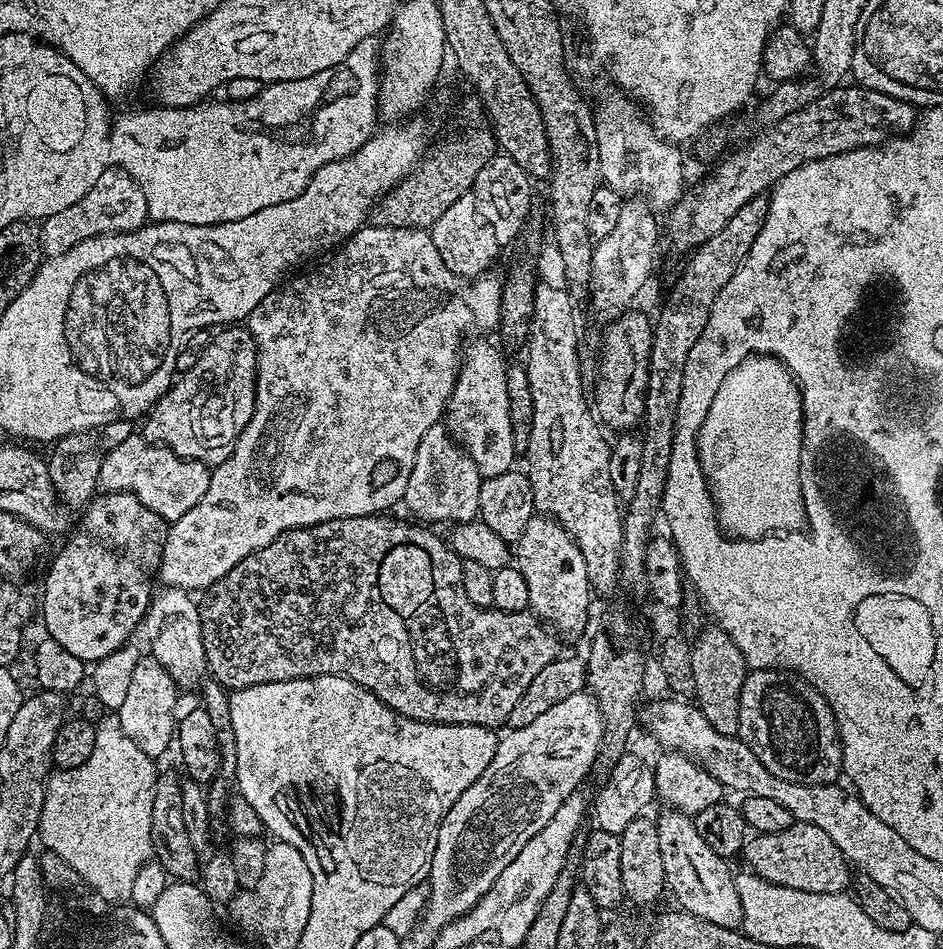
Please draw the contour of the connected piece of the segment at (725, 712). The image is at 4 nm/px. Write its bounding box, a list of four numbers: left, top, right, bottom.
[692,626,750,736]

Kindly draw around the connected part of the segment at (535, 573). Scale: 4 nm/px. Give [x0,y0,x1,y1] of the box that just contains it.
[514,514,594,632]

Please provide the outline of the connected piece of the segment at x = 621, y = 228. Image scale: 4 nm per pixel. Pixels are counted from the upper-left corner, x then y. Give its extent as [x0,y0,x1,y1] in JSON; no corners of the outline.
[592,199,660,318]

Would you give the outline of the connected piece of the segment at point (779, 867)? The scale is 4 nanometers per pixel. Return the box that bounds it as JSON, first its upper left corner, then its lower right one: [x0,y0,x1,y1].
[742,822,854,893]

